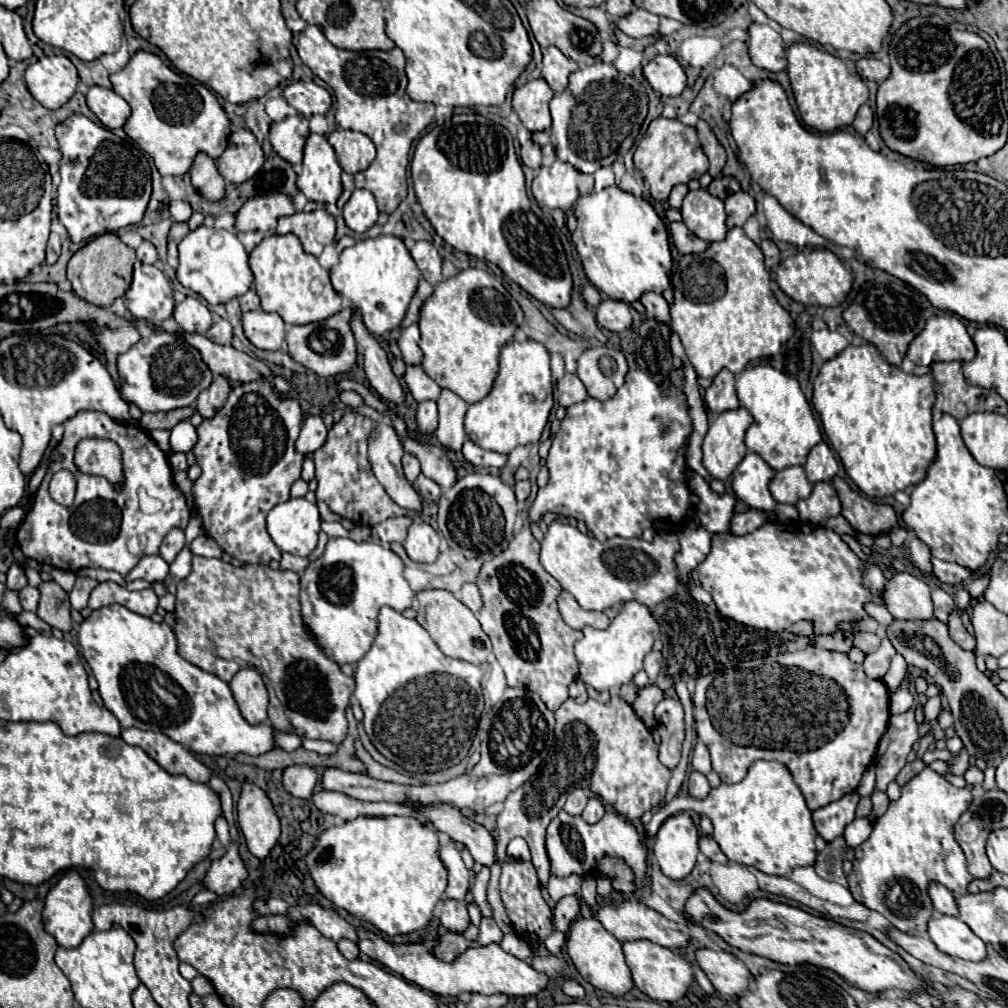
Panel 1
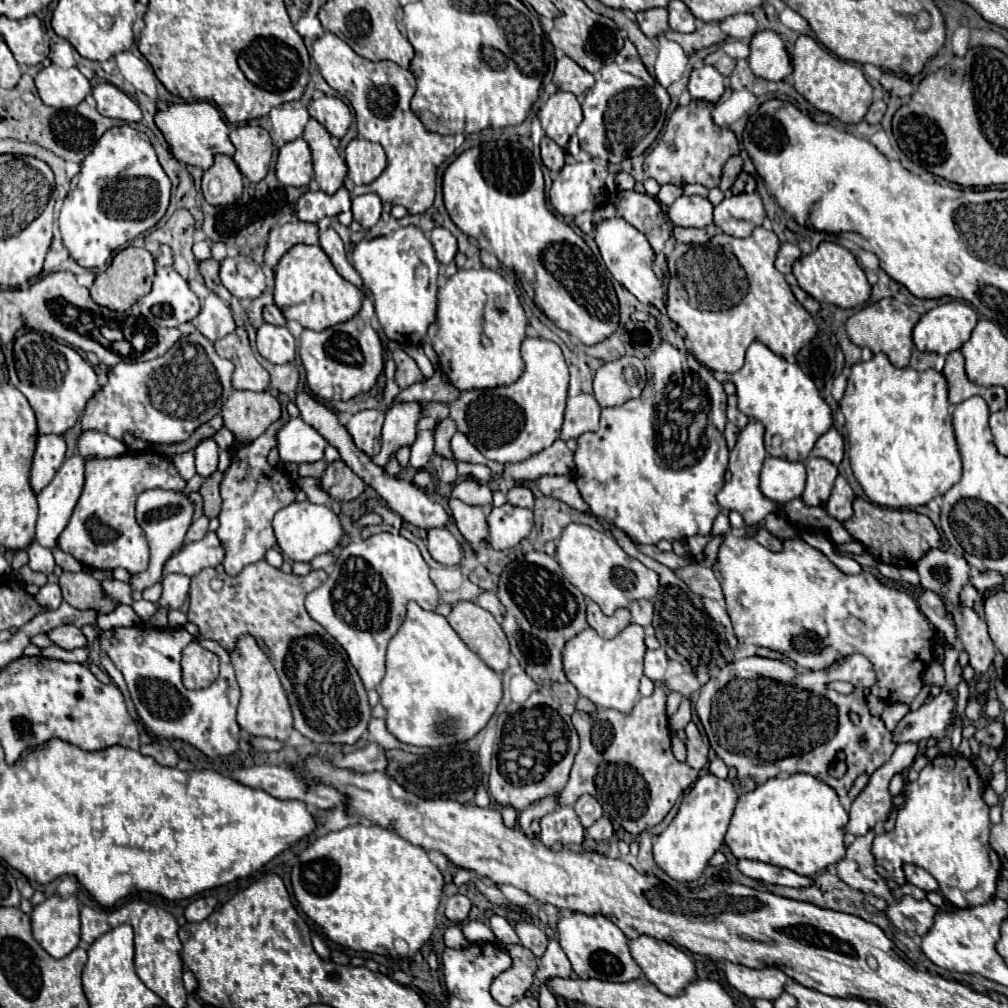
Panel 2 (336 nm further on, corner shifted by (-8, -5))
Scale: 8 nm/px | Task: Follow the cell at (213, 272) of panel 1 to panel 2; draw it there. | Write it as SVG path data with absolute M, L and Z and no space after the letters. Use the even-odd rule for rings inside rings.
M244 255L226 257L220 263L220 281L236 299L242 301L260 297L266 287L260 265Z

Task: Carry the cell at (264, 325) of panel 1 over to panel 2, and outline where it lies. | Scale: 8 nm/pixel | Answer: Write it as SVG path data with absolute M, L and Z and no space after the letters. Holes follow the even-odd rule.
M262 323L256 333L256 349L270 363L290 363L296 357L296 339L286 327Z

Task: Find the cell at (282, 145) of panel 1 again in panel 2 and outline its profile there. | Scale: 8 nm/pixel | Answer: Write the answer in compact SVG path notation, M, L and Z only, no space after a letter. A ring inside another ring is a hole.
M302 137L280 147L276 161L276 177L280 179L282 185L304 187L310 183L312 175L314 169L312 169L310 147Z

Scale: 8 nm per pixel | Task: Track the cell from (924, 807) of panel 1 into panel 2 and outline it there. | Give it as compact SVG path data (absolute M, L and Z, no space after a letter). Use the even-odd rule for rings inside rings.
M938 755L914 783L906 783L908 799L898 811L894 831L876 835L872 843L876 863L882 867L884 863L912 863L926 869L940 883L944 897L962 909L992 901L998 881L998 867L992 861L1000 859L988 845L990 819L982 789L984 783L970 759Z

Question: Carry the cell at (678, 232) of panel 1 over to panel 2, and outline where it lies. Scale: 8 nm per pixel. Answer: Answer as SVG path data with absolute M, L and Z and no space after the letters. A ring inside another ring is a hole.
M708 225L702 229L684 229L684 227L674 227L672 235L680 243L706 243L715 234L715 225Z

